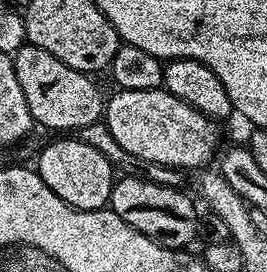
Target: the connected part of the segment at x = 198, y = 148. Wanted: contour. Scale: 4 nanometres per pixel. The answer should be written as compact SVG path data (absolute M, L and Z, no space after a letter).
M165 87L152 90L118 90L115 96L105 101L104 123L112 130L112 138L128 150L128 154L136 154L136 158L144 158L148 162L156 162L160 166L168 166L179 170L194 168L202 170L210 159L217 157L219 121L200 114L188 102L180 102Z

